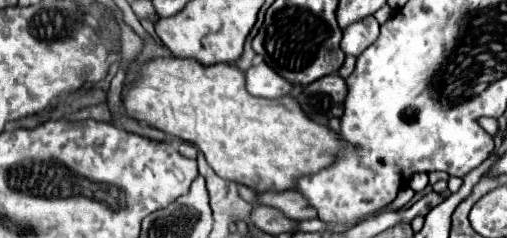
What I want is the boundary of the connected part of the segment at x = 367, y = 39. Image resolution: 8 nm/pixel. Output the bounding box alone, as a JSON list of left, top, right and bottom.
[340,16,380,56]

